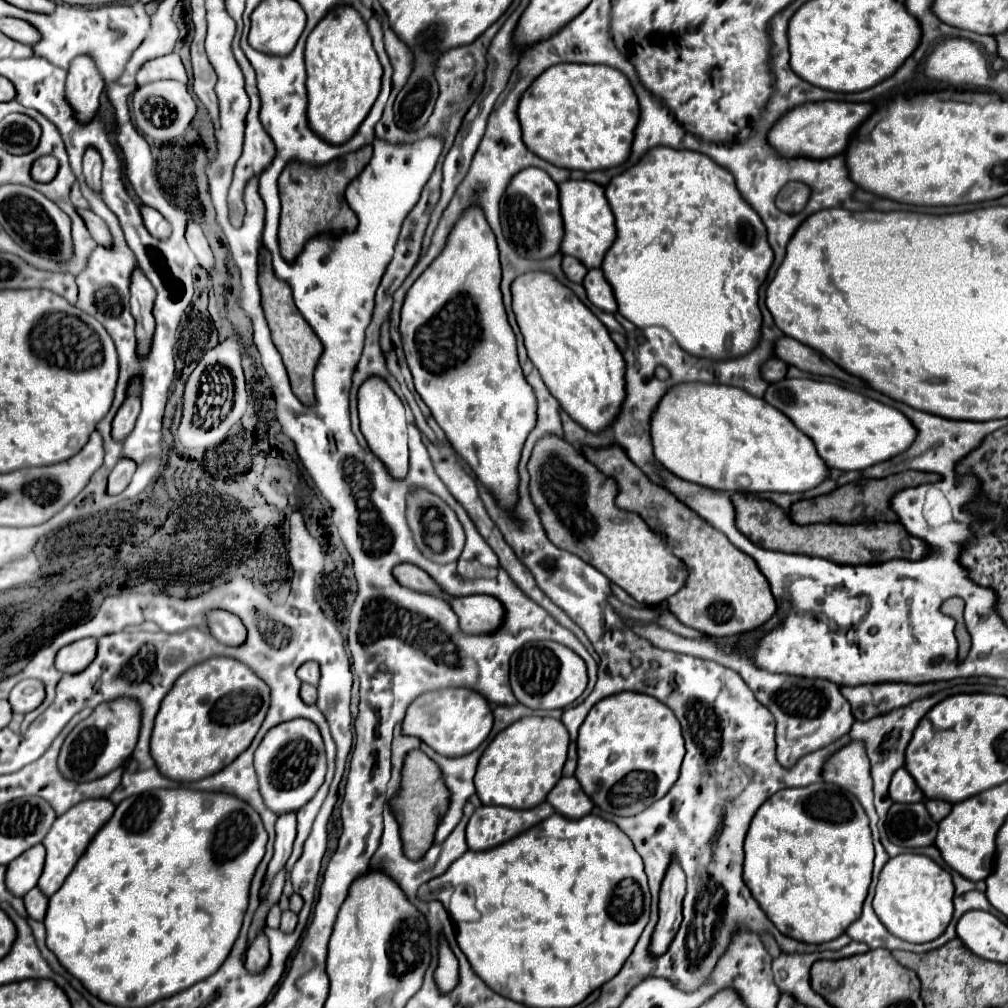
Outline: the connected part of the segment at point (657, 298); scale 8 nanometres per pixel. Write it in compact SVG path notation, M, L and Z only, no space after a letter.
M659 146L659 148L649 150L639 160L639 164L635 164L633 168L625 170L619 176L615 176L609 182L609 186L605 188L605 196L609 200L613 214L615 214L617 240L609 248L609 252L605 254L601 270L607 278L607 282L613 286L615 300L619 304L619 314L623 314L627 320L631 320L639 328L663 326L665 330L669 330L675 336L675 340L679 342L679 346L685 352L689 352L691 356L697 356L697 358L733 360L733 356L743 356L745 352L755 348L755 344L759 344L759 340L761 340L761 310L757 304L757 290L765 282L767 272L773 264L773 250L767 244L765 224L761 222L759 214L747 204L747 200L743 200L743 196L739 196L739 190L735 188L735 178L731 176L731 172L727 172L727 168L723 168L721 164L715 164L709 156L705 156L701 152L673 150L673 148Z

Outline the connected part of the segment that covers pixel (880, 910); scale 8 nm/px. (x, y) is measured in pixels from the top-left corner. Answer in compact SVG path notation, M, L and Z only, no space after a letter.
M899 854L895 858L889 858L889 862L883 866L879 874L879 882L877 882L877 890L873 898L873 910L879 916L879 920L887 924L887 928L891 928L893 936L905 942L925 944L939 938L949 926L953 916L953 892L955 888L951 882L951 874L945 872L941 866L937 866L931 858L921 854Z

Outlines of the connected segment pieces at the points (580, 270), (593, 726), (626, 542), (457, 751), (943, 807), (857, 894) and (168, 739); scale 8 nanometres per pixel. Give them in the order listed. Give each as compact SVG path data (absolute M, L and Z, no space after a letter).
M563 256L563 272L565 276L575 282L575 284L581 284L583 278L587 276L587 268L577 260L577 258L571 258L571 256Z
M619 692L595 704L579 728L577 750L579 750L579 762L575 778L581 782L583 792L591 796L595 806L617 816L635 816L645 808L649 808L651 802L663 798L675 784L681 760L685 756L681 726L671 708L639 692Z
M557 436L541 438L537 446L533 448L527 468L531 474L531 482L529 482L531 498L539 510L541 524L547 530L549 540L557 548L565 548L567 552L579 556L581 560L587 560L587 564L603 572L613 584L621 586L639 604L657 606L659 602L665 602L669 596L679 592L679 588L683 588L687 580L685 564L665 546L665 540L657 536L637 512L627 512L615 506L615 496L617 496L615 480L609 480L607 476L603 476L567 440Z
M445 688L419 696L409 708L403 720L403 732L421 738L441 756L465 756L473 752L491 732L493 714L489 714L485 698L467 688Z
M927 800L925 806L935 822L943 820L951 812L951 802L945 802L945 800Z
M809 784L773 794L753 816L745 838L743 880L767 918L789 938L823 944L839 938L861 916L861 906L871 884L873 840L867 814L859 800L835 784Z
M213 656L179 676L161 702L151 734L157 770L177 782L203 780L233 762L253 742L269 708L269 688L243 662Z

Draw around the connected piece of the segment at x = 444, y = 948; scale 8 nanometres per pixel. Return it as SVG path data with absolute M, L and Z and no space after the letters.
M439 940L439 948L437 948L437 968L433 972L433 980L437 984L437 988L441 990L441 994L449 994L451 988L455 988L455 984L459 984L459 964L447 944L447 940Z

